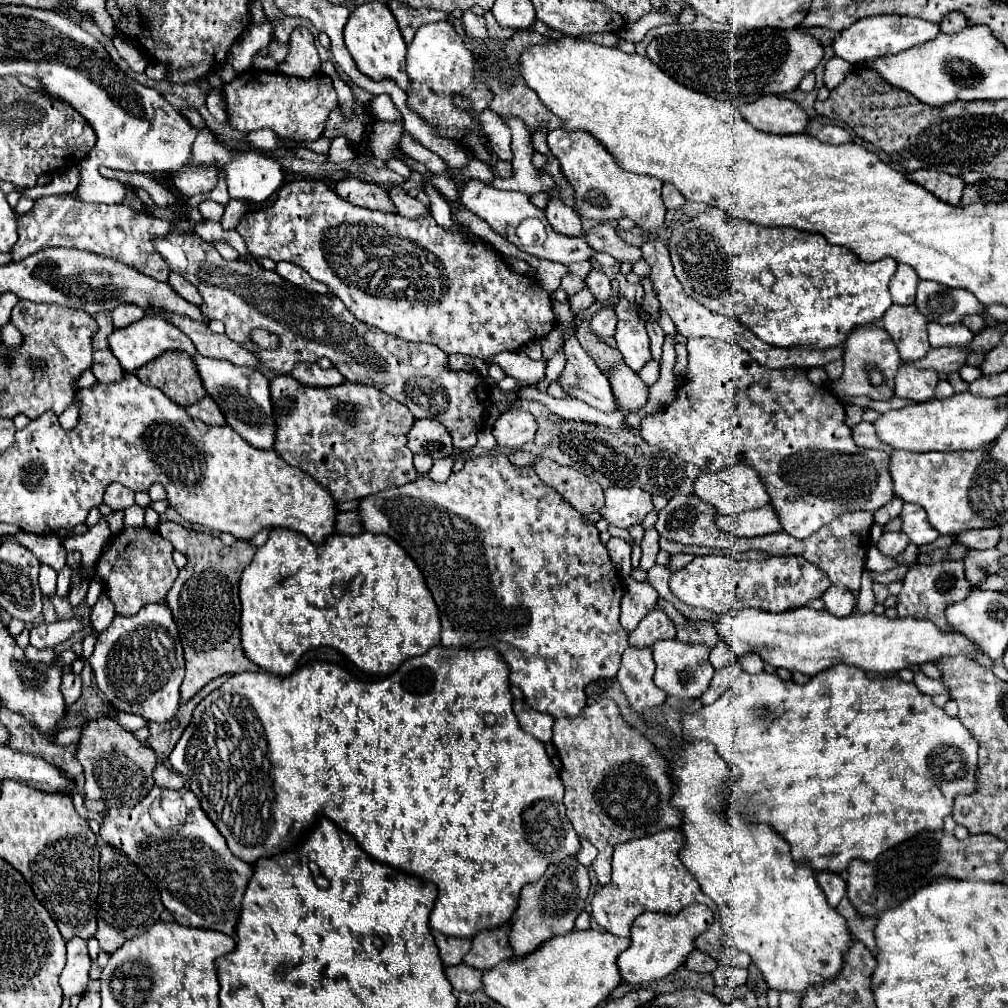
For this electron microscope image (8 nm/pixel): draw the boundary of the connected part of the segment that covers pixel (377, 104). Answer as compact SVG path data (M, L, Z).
M386 94L374 96L374 100L370 104L370 110L372 110L372 116L376 120L382 120L382 122L398 122L402 119L402 115L396 110L394 102Z

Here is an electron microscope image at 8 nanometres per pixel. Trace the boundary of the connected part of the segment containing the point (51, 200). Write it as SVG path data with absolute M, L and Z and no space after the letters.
M68 194L62 196L42 196L34 200L34 208L18 216L18 226L22 226L22 238L12 248L12 260L20 262L26 256L46 248L46 246L66 246L66 248L80 248L88 252L96 252L102 256L116 258L124 264L136 266L142 274L152 276L160 282L168 280L170 268L164 266L162 256L156 256L152 240L156 236L166 236L172 228L178 230L194 230L188 222L164 222L150 214L136 214L128 206L110 206L110 204L92 204L74 200Z

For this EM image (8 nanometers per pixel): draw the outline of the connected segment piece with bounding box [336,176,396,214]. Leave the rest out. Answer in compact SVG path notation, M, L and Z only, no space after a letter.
M356 176L346 178L336 184L336 194L340 194L344 200L352 202L354 206L362 206L368 210L382 210L382 212L394 212L392 200L388 198L388 190L378 184L368 184L358 180Z

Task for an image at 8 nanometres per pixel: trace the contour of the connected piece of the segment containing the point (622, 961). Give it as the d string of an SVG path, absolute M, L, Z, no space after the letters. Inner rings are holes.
M696 904L682 908L678 914L664 912L644 912L632 924L632 946L618 956L618 966L622 980L628 984L644 984L662 980L682 966L688 954L696 948L696 936L702 934L712 924L710 910L696 910Z

